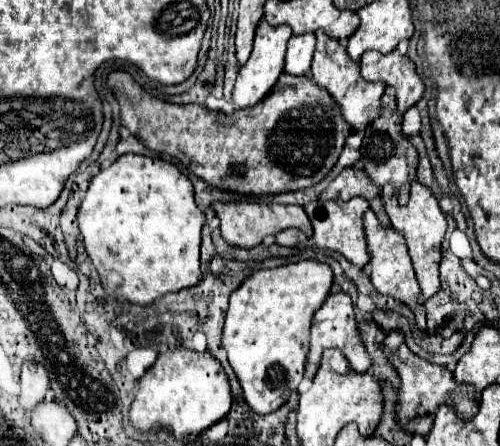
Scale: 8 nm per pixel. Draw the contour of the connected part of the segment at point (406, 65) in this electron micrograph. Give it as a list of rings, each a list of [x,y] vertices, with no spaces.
[[[368,51],[362,55],[360,67],[366,81],[384,81],[394,89],[400,117],[406,113],[406,109],[416,105],[424,93],[424,83],[418,77],[414,63],[408,57],[398,55],[398,51],[392,51],[388,55]]]

